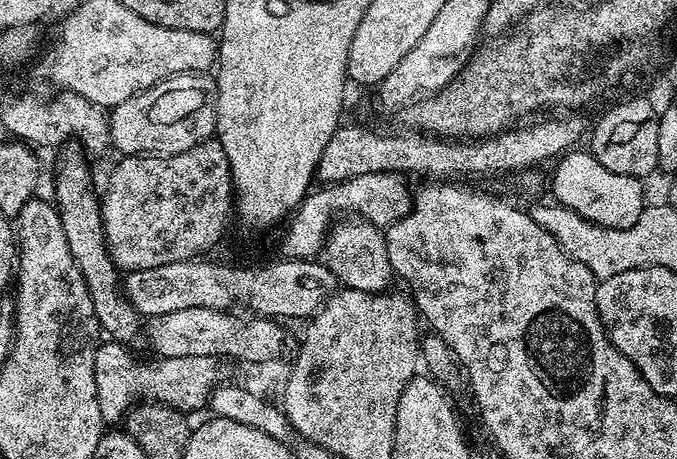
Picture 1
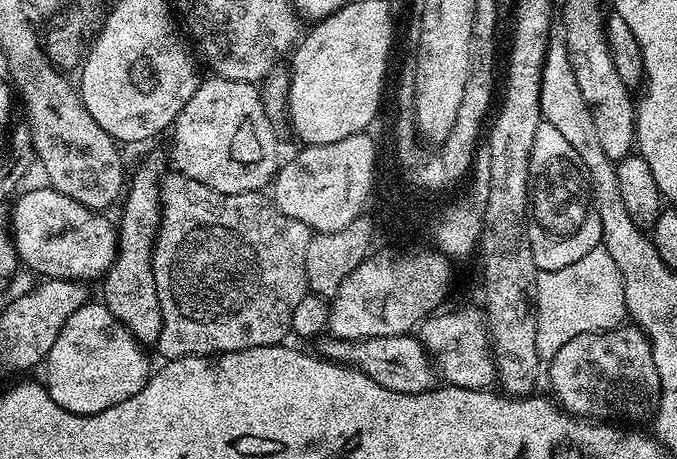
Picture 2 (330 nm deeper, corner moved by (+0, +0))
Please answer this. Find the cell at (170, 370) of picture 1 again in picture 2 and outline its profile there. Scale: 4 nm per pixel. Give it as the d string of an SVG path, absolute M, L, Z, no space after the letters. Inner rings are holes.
M92 300L82 305L66 320L44 363L44 385L51 400L83 416L121 404L142 386L133 349L131 334L103 302Z

